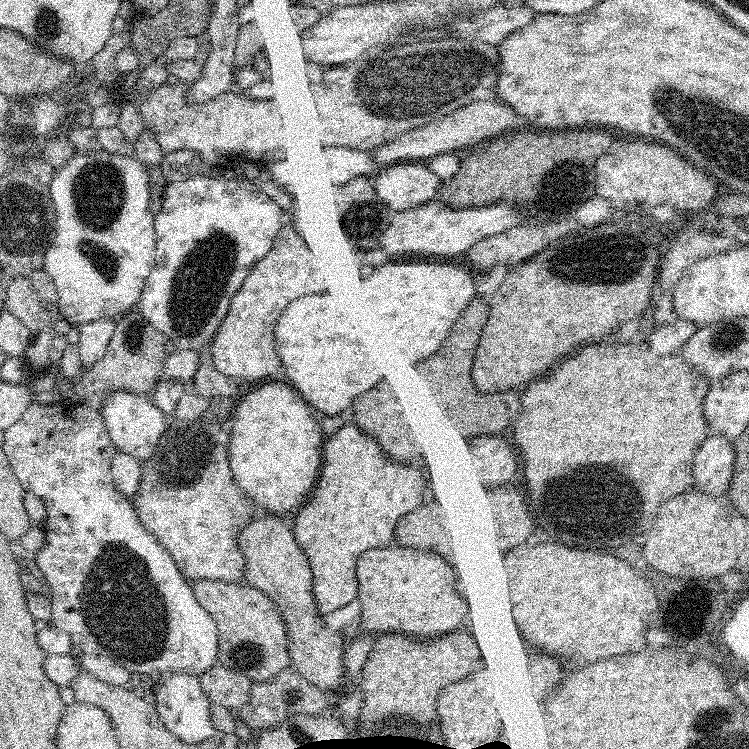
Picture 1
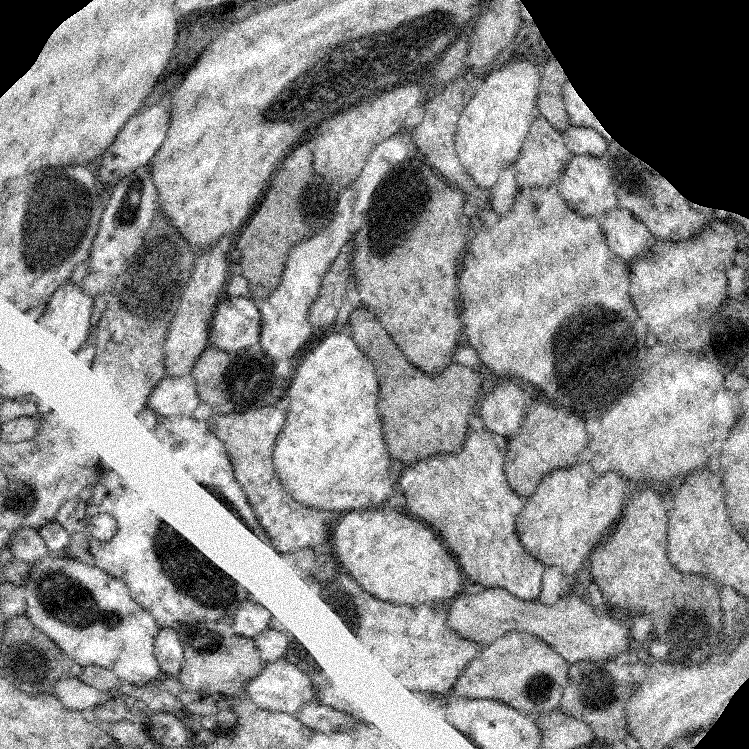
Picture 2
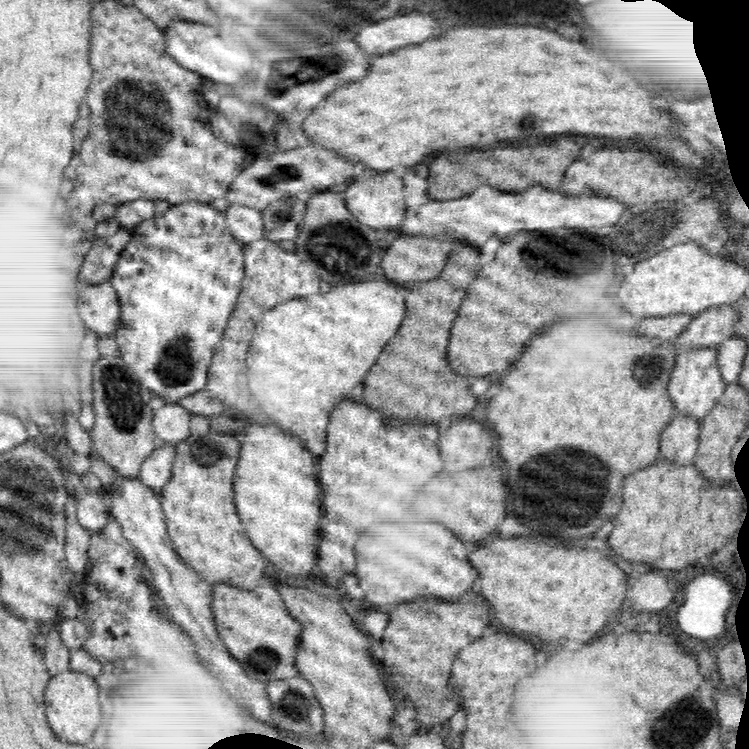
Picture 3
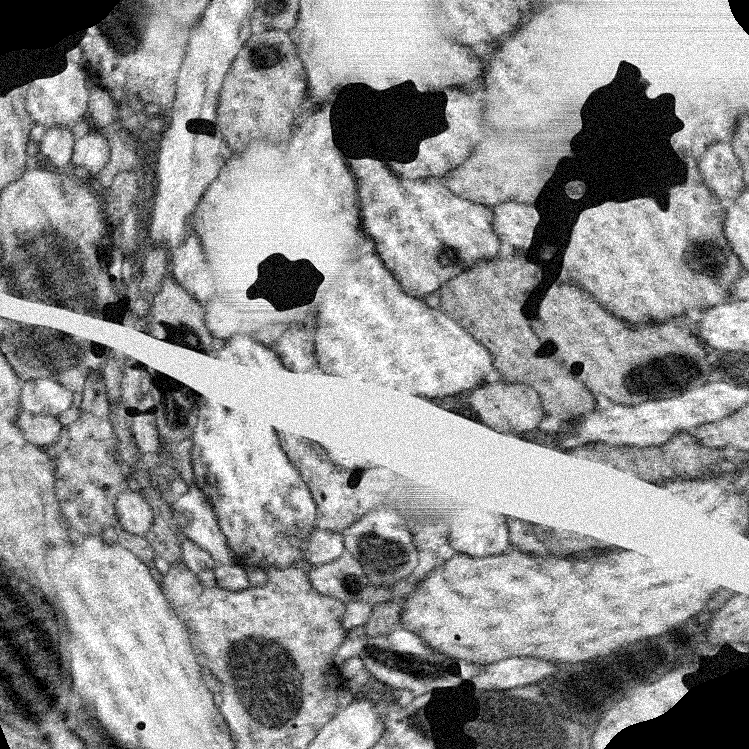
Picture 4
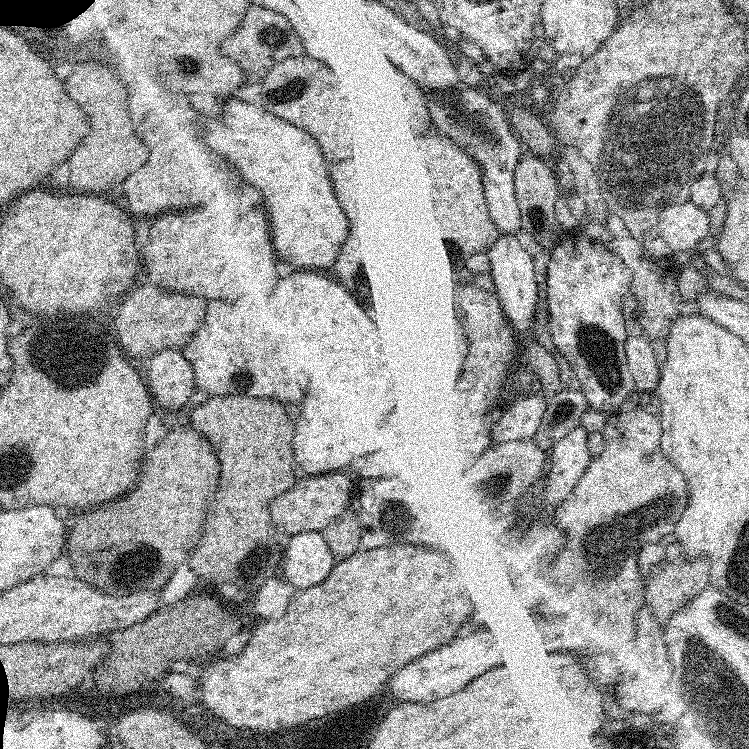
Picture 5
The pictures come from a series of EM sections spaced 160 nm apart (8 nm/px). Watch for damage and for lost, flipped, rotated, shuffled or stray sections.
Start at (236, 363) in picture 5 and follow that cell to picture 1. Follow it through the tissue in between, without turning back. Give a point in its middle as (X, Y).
(361, 496)

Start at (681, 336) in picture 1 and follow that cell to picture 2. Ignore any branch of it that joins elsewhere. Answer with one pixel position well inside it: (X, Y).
(504, 189)

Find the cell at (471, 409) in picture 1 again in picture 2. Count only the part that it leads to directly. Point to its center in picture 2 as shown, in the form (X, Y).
(423, 415)

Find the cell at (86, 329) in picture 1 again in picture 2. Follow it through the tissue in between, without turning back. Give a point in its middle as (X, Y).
(169, 653)

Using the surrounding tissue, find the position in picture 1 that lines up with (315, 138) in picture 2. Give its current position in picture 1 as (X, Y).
(636, 133)

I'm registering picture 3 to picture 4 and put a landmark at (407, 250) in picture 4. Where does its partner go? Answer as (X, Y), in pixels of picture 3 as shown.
(359, 436)

